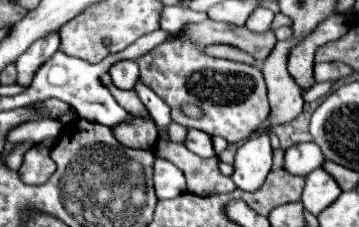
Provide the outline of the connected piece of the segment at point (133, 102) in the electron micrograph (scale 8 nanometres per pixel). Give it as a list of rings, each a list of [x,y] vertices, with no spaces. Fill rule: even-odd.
[[[102,75],[102,83],[110,89],[110,93],[114,95],[114,99],[132,115],[138,115],[138,117],[148,117],[148,113],[144,111],[144,105],[140,103],[138,95],[132,95],[132,91],[120,91],[118,87],[112,85],[110,81],[110,75]]]

